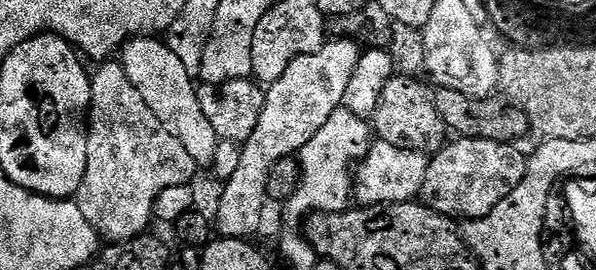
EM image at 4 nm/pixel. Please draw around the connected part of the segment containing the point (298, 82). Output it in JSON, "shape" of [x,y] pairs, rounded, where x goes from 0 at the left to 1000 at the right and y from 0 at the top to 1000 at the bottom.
{"shape":[[[592,141],[545,148],[534,189],[493,215],[470,289],[448,319],[433,470],[426,470],[419,515],[408,522],[399,626],[372,685],[376,704],[359,785],[359,848],[369,878],[401,893],[428,881],[443,819],[443,770],[453,759],[448,722],[453,626],[477,581],[502,570],[503,552],[540,485],[547,441],[570,407],[606,193],[606,156]]]}

